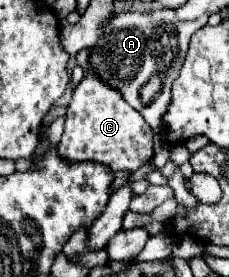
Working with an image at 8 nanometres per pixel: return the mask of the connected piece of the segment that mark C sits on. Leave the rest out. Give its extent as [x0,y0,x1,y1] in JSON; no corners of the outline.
[58,67,154,171]

